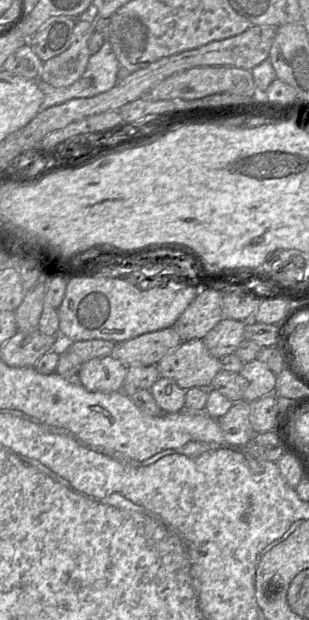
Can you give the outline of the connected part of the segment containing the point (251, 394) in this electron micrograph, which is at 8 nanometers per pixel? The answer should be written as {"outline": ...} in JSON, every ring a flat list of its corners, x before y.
{"outline":[[257,359,250,361,244,365,239,373,246,380,243,401,251,403,274,393,277,376,265,363]]}

